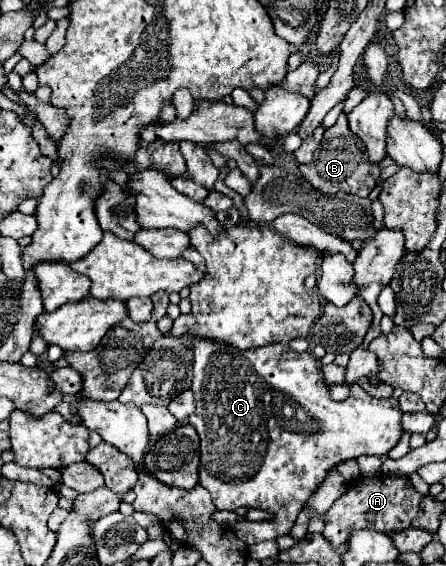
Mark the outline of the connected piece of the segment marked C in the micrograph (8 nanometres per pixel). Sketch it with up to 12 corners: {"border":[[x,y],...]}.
{"border":[[283,343],[191,345],[199,485],[245,545],[335,465],[387,455],[395,397],[329,395]]}

